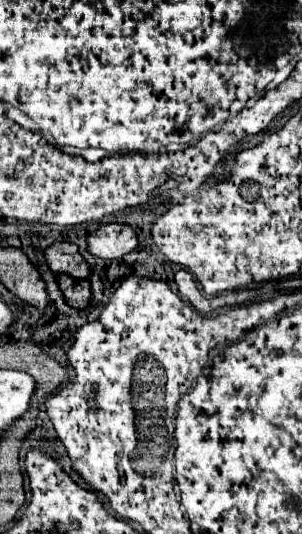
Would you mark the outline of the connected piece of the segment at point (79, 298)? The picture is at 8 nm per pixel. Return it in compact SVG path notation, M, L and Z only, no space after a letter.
M56 274L60 292L66 298L66 304L72 308L86 308L90 302L90 282L88 280L72 280L70 276L60 276Z

